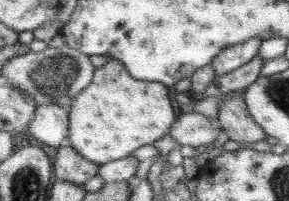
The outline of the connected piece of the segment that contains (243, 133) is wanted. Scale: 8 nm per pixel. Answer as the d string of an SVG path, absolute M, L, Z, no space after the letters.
M242 92L235 93L220 104L218 121L229 138L241 144L259 142L266 135L266 132L249 114Z

